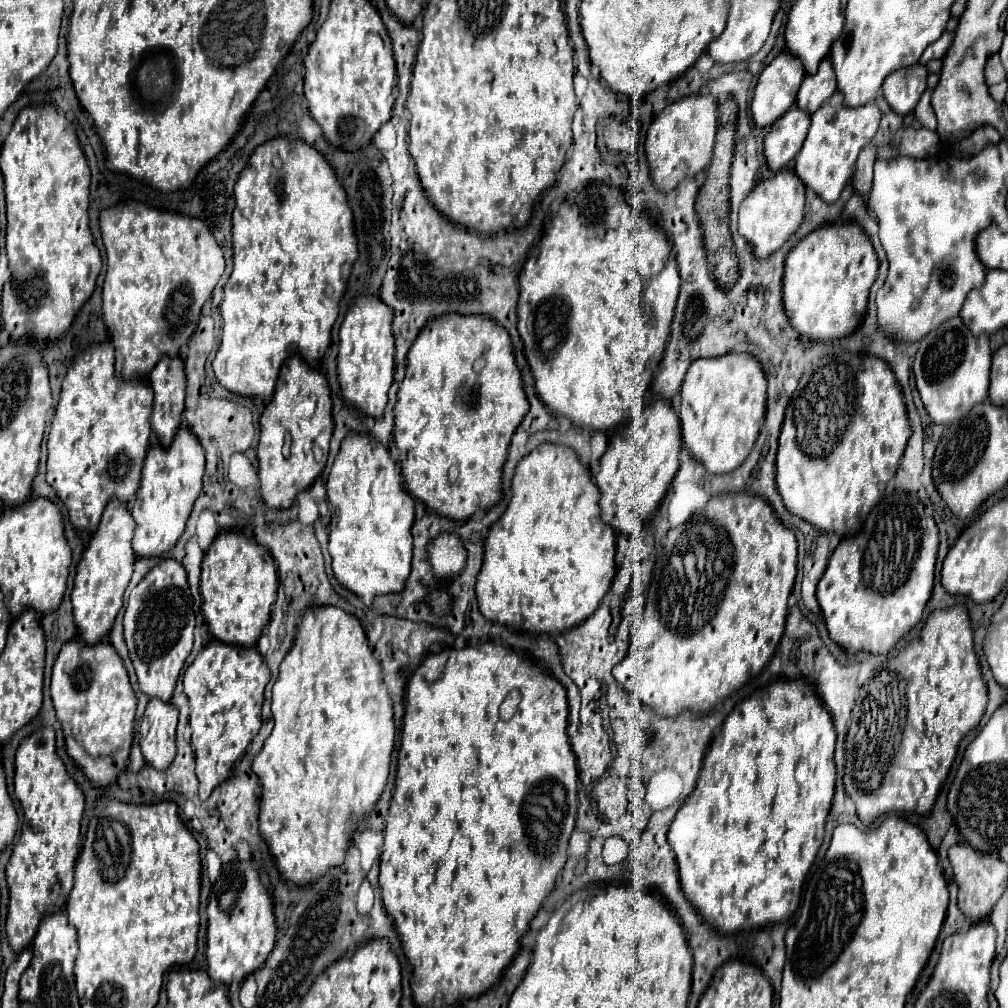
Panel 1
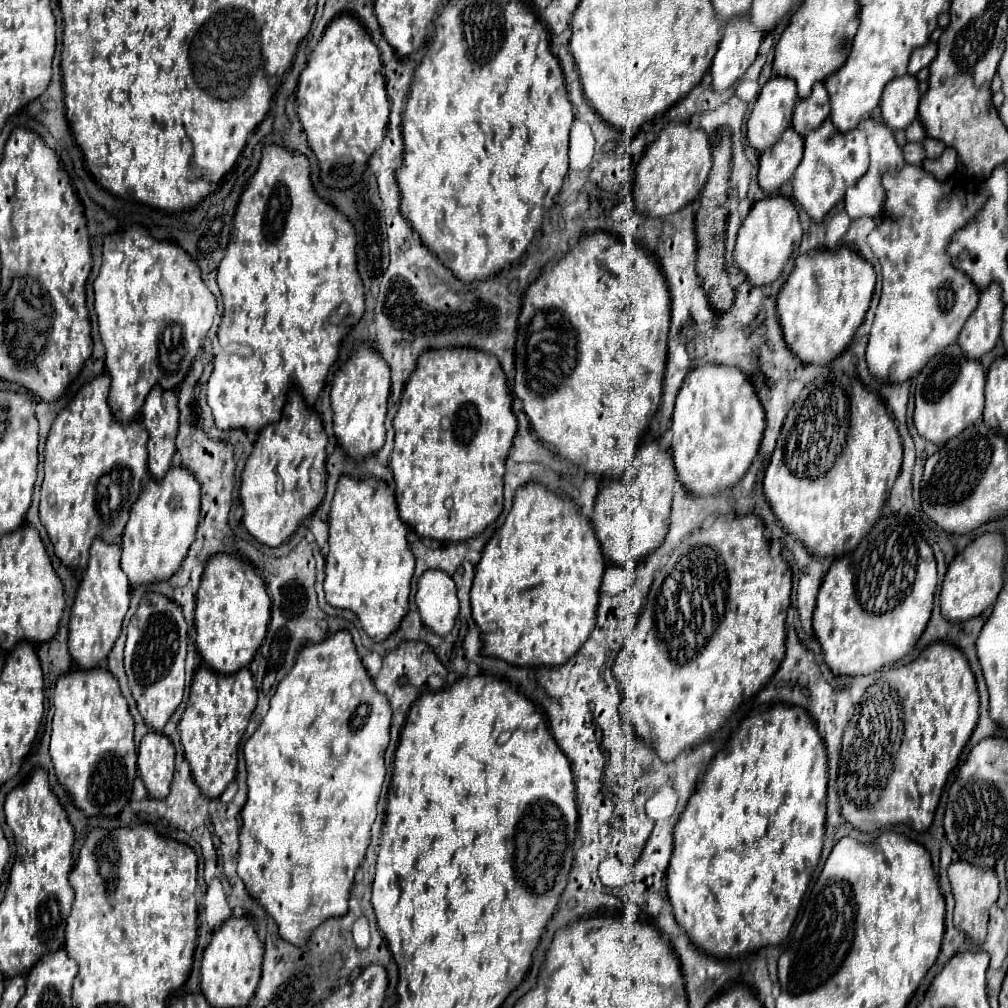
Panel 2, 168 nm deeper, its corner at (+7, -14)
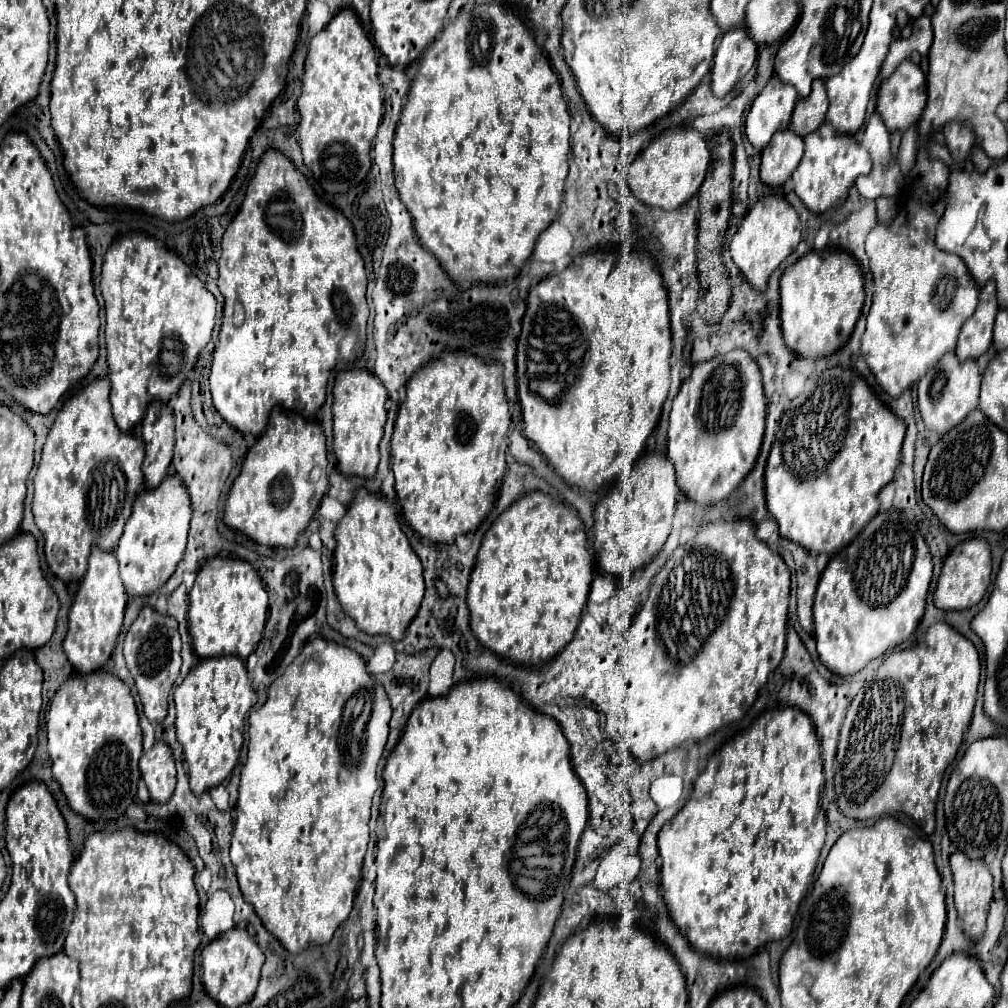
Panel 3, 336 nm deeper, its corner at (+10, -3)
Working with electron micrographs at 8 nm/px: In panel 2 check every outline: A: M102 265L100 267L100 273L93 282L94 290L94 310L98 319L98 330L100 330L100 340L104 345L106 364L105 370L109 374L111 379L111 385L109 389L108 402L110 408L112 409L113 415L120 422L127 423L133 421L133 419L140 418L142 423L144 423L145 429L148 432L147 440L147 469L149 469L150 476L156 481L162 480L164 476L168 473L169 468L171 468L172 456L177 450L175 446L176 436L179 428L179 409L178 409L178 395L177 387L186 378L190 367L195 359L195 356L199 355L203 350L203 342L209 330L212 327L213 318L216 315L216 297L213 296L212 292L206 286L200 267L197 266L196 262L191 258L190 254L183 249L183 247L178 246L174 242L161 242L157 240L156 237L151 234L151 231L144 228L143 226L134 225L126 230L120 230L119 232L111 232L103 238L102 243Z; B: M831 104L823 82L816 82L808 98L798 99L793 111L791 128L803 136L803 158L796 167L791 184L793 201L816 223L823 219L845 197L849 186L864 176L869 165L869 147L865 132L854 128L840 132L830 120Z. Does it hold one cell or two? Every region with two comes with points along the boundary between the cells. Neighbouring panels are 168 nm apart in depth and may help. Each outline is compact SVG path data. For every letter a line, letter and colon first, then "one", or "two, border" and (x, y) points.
A: two, border (176, 389), (165, 388), (155, 384), (143, 401), (140, 417)
B: two, border (828, 118), (815, 128), (803, 137)

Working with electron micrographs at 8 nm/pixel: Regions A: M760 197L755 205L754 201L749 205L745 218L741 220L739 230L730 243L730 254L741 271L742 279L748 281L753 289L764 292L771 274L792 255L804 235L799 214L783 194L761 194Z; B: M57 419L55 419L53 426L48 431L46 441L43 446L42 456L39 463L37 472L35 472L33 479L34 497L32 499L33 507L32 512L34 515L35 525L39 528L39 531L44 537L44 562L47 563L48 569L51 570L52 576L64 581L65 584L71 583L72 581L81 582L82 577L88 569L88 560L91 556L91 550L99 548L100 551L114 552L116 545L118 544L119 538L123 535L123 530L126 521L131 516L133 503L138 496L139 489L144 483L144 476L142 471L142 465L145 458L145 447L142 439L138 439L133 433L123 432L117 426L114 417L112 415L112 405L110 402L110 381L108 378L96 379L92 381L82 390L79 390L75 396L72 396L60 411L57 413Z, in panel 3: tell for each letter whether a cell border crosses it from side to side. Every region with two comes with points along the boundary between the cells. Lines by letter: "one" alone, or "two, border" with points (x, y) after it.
A: one
B: one

